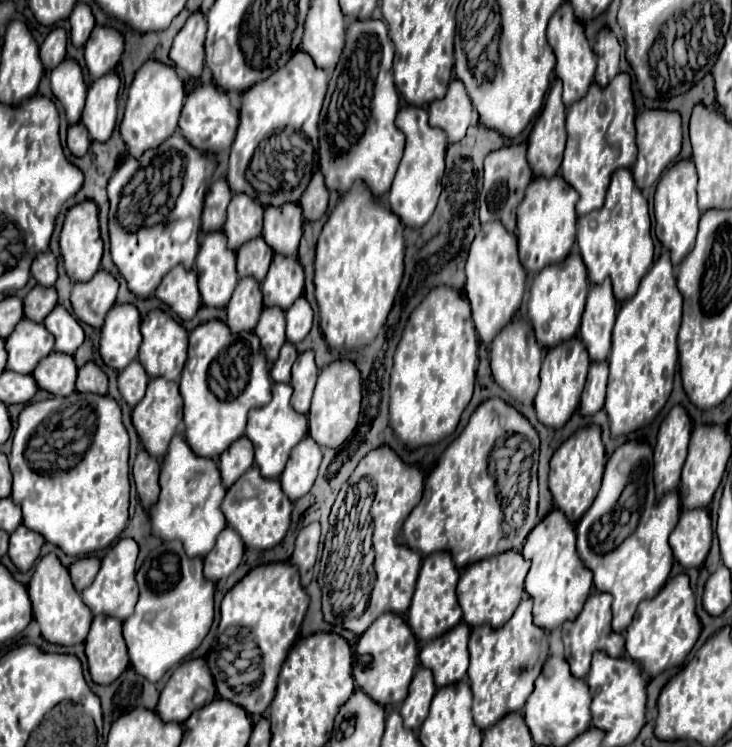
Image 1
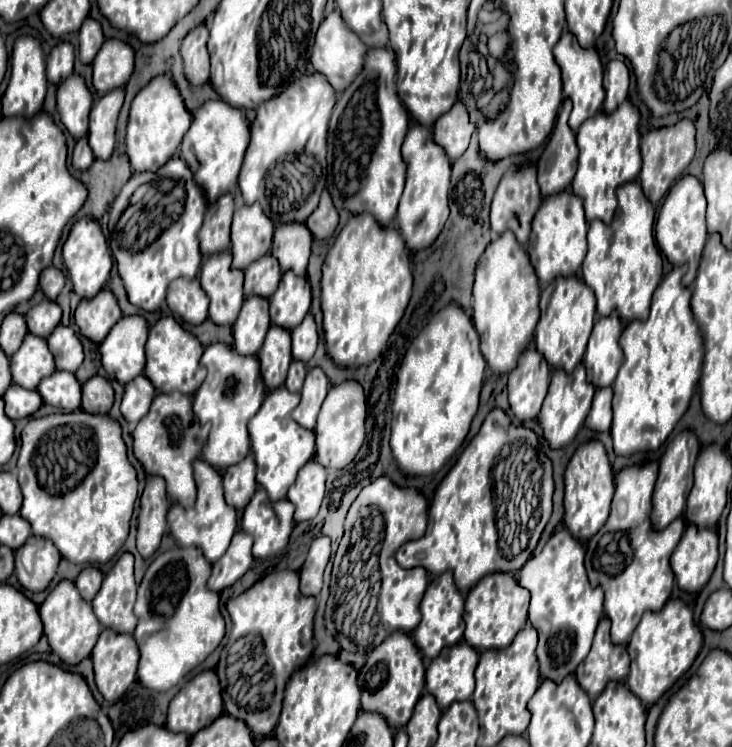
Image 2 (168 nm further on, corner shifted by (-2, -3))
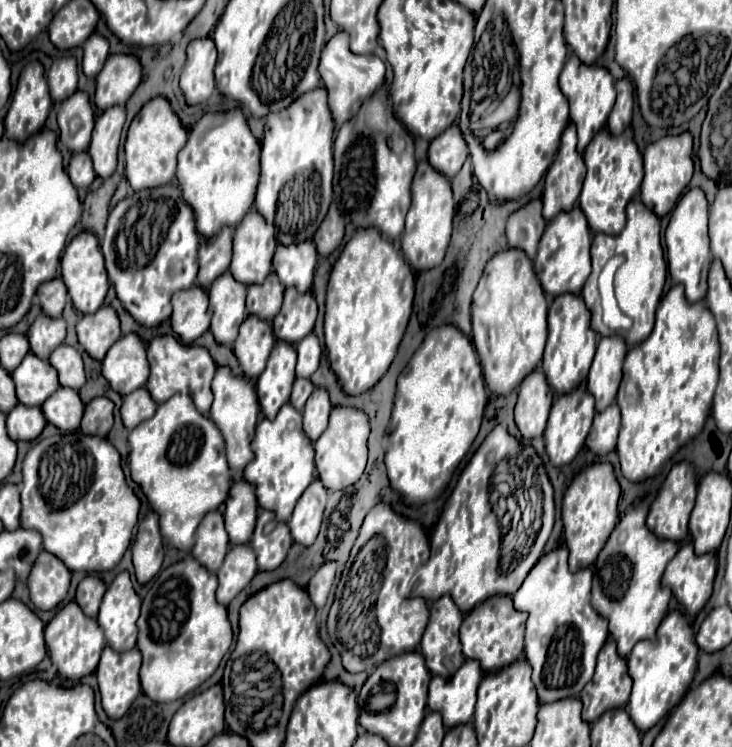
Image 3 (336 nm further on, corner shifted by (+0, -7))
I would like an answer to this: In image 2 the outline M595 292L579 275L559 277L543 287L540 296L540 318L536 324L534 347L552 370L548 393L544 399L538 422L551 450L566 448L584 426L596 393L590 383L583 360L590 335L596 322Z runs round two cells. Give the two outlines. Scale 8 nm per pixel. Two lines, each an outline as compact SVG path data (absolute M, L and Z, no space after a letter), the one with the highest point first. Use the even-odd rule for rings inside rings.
M579 275L559 277L543 287L540 296L540 318L536 324L534 347L543 355L550 370L572 372L583 363L590 335L596 322L595 292Z
M583 363L572 372L552 370L549 390L537 418L551 450L566 448L575 439L577 432L584 426L589 410L591 410L595 393L595 386L590 383Z

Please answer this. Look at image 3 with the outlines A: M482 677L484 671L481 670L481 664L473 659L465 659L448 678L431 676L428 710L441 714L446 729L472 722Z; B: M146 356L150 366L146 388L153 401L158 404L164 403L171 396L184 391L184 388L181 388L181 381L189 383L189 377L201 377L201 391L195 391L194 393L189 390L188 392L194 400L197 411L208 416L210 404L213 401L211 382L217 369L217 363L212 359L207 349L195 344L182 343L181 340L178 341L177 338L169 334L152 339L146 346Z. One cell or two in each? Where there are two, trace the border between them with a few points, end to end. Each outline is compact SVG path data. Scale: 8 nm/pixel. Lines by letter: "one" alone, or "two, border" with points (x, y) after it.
A: one
B: one

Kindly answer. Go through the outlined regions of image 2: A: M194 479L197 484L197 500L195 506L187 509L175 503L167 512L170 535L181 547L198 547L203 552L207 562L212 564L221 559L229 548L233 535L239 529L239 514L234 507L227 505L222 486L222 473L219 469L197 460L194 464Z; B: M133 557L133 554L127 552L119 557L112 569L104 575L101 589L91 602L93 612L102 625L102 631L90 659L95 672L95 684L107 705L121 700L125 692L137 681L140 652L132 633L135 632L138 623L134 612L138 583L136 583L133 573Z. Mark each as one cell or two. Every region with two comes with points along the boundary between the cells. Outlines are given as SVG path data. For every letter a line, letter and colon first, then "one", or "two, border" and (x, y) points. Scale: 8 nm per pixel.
A: one
B: two, border (102, 628), (111, 628), (116, 632), (131, 634)

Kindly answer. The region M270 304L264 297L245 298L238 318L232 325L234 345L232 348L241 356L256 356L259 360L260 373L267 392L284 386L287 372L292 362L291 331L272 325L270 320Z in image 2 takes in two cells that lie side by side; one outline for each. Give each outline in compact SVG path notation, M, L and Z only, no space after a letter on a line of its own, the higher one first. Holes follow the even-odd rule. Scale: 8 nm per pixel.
M264 297L245 298L238 318L232 325L234 345L232 348L241 356L257 356L272 323L270 304Z
M272 325L259 354L260 373L267 392L284 386L287 372L292 362L292 335L291 331Z

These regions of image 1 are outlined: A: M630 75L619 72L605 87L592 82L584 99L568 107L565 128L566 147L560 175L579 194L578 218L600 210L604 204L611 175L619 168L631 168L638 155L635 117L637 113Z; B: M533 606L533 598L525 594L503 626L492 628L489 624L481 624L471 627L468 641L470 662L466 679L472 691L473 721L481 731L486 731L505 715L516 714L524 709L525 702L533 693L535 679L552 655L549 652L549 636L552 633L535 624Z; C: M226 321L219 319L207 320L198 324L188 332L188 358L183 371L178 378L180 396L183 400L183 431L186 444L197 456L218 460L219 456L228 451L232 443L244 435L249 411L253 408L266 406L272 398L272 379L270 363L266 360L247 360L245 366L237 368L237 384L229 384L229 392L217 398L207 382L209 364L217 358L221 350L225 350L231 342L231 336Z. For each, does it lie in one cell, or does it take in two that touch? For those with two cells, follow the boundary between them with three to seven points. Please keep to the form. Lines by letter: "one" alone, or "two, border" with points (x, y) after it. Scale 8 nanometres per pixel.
A: one
B: one
C: one

